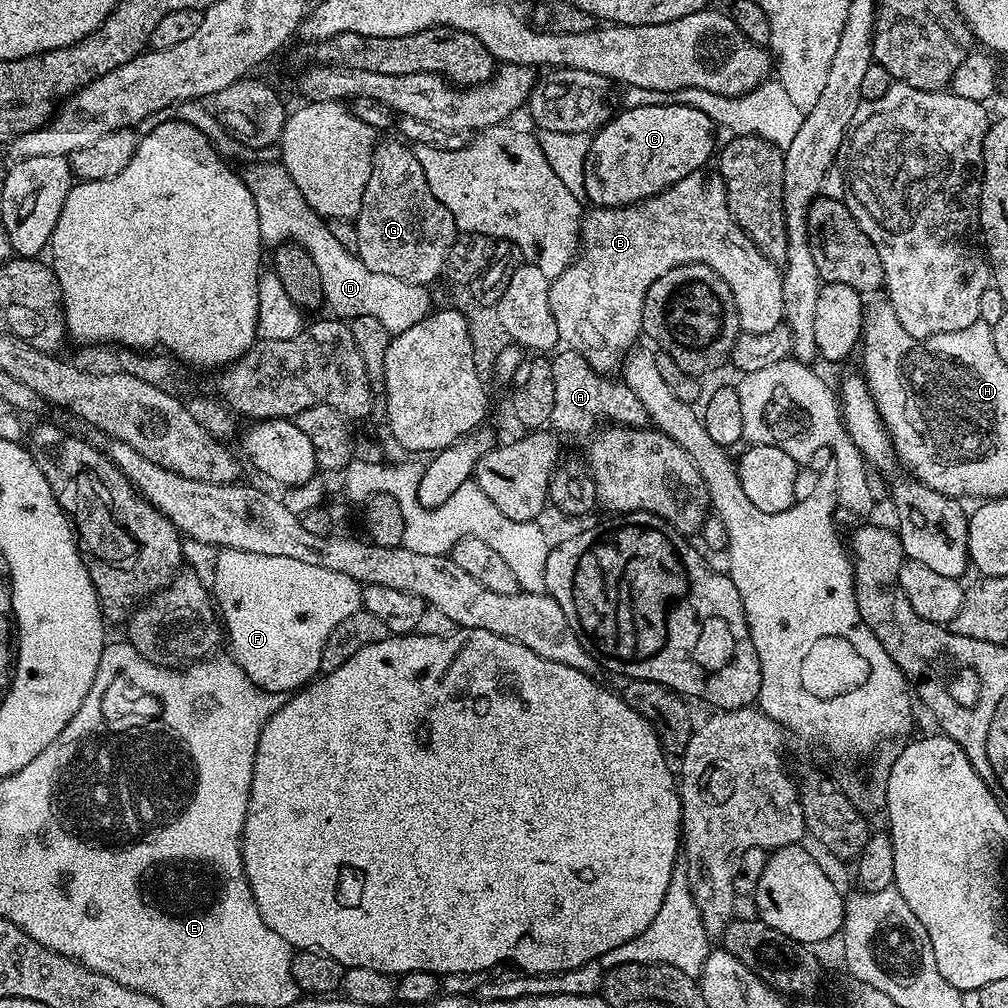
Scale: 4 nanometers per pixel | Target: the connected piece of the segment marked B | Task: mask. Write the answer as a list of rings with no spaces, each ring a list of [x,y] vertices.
[[[701,170],[686,174],[674,186],[662,190],[657,196],[622,208],[592,206],[583,213],[580,222],[578,251],[566,271],[551,277],[548,294],[550,314],[558,324],[560,344],[565,349],[582,354],[596,372],[612,374],[621,367],[622,357],[642,336],[640,311],[646,298],[646,290],[666,270],[674,270],[680,264],[705,264],[730,286],[738,310],[741,329],[748,334],[766,334],[768,330],[784,322],[781,269],[766,259],[762,250],[747,236],[728,209],[726,186],[719,171]]]

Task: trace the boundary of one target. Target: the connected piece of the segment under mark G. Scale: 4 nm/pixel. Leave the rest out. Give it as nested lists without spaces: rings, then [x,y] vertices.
[[[396,140],[377,143],[372,150],[370,178],[354,213],[354,251],[364,265],[374,270],[374,274],[390,274],[390,278],[402,278],[402,282],[428,286],[435,276],[443,273],[446,254],[456,241],[458,229],[450,210],[446,210],[446,206],[434,198],[426,182],[426,174],[422,174],[422,166],[418,166],[415,151],[407,143]]]

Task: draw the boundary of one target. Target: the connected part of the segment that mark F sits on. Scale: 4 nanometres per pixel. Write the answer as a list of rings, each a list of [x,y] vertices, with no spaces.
[[[225,548],[217,551],[216,569],[210,579],[210,591],[226,633],[226,644],[232,647],[231,659],[263,692],[291,694],[304,687],[320,672],[322,646],[330,638],[330,630],[361,611],[361,585],[346,574],[298,562],[298,558],[278,558],[278,554],[252,554],[246,550]]]

